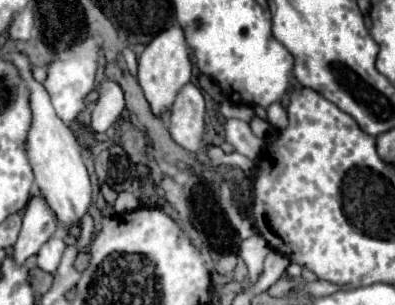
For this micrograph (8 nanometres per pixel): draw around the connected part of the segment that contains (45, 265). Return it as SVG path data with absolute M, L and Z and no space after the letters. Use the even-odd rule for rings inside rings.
M55 234L55 236L53 236L47 244L43 244L43 248L37 252L37 266L39 266L43 272L55 276L65 246L67 246L67 244L63 242L63 238L61 238L59 234Z

